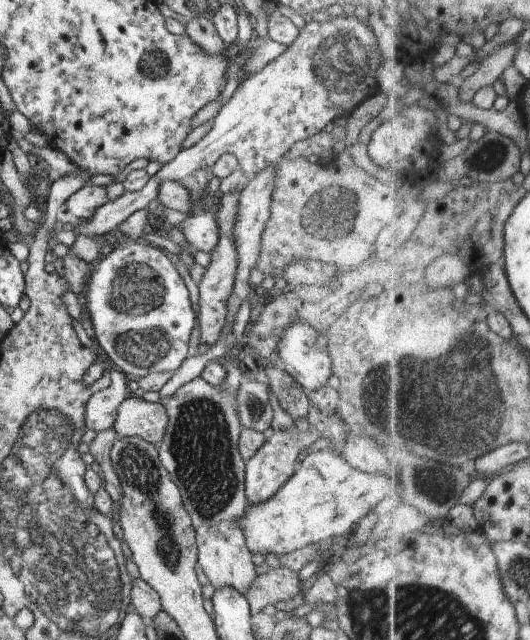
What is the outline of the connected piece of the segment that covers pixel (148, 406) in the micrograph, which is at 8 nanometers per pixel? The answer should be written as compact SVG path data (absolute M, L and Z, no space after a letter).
M129 394L117 407L116 417L112 429L117 433L117 438L124 436L138 436L148 443L157 445L163 438L167 424L167 413L162 404L158 402L144 402Z

